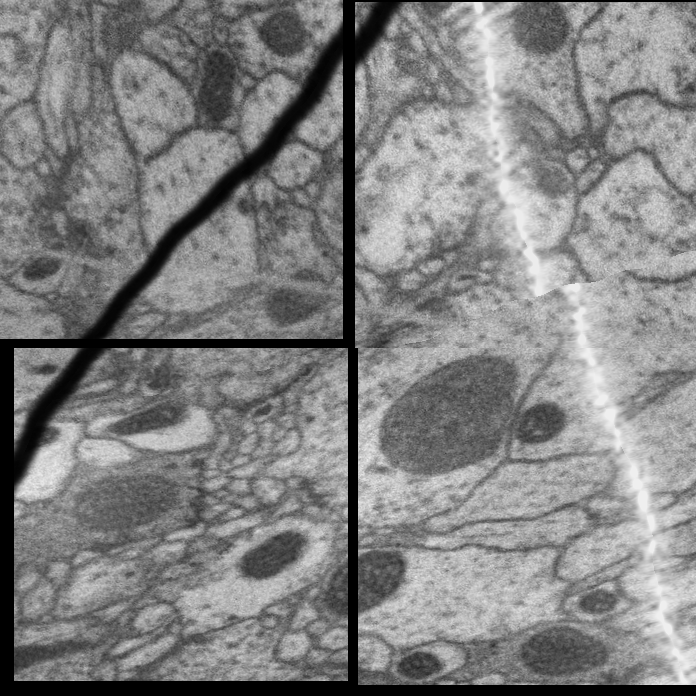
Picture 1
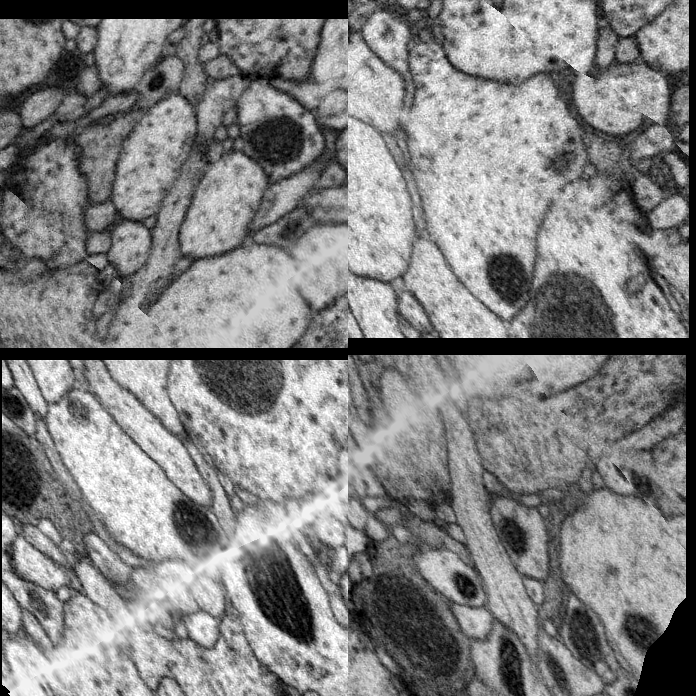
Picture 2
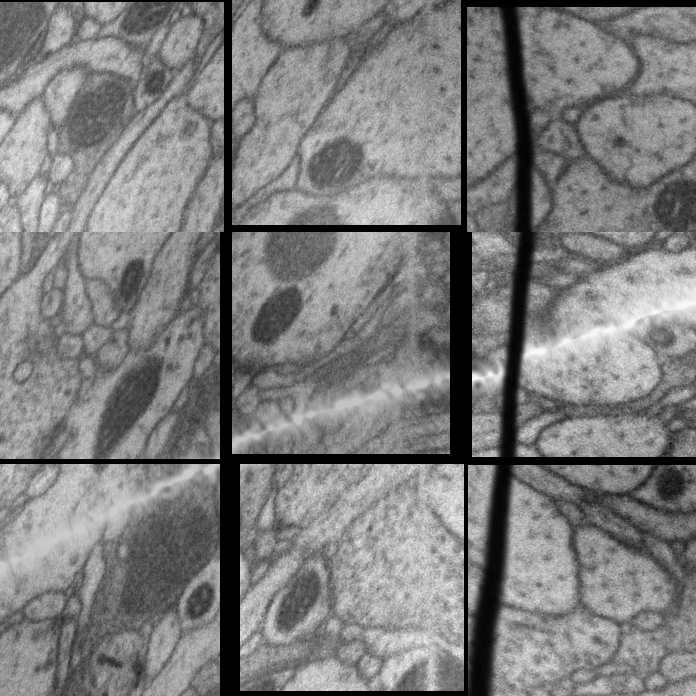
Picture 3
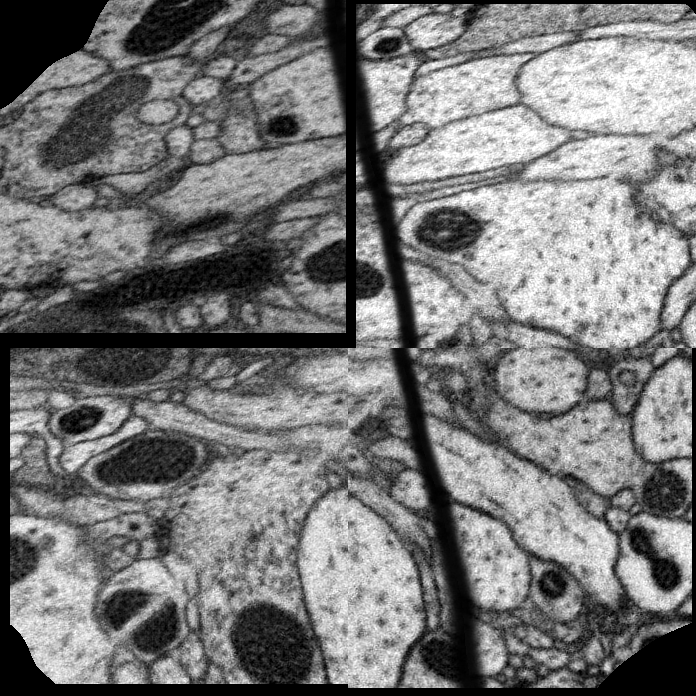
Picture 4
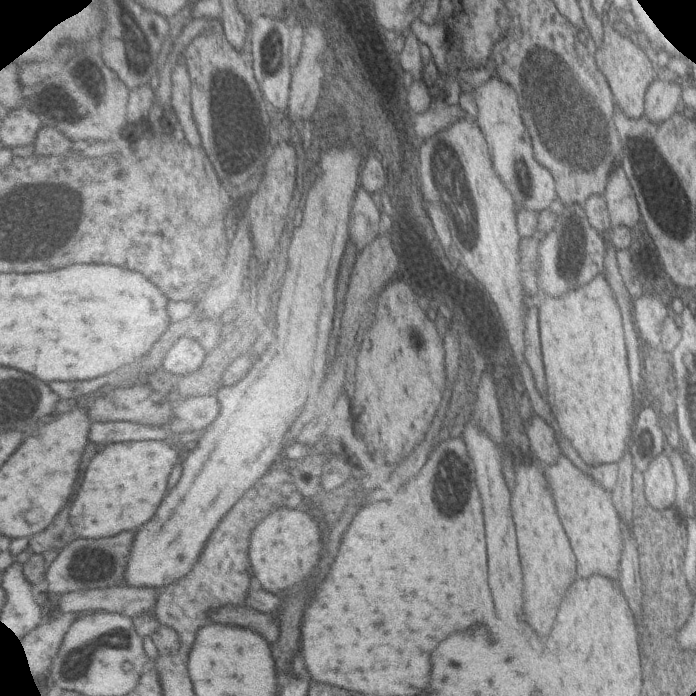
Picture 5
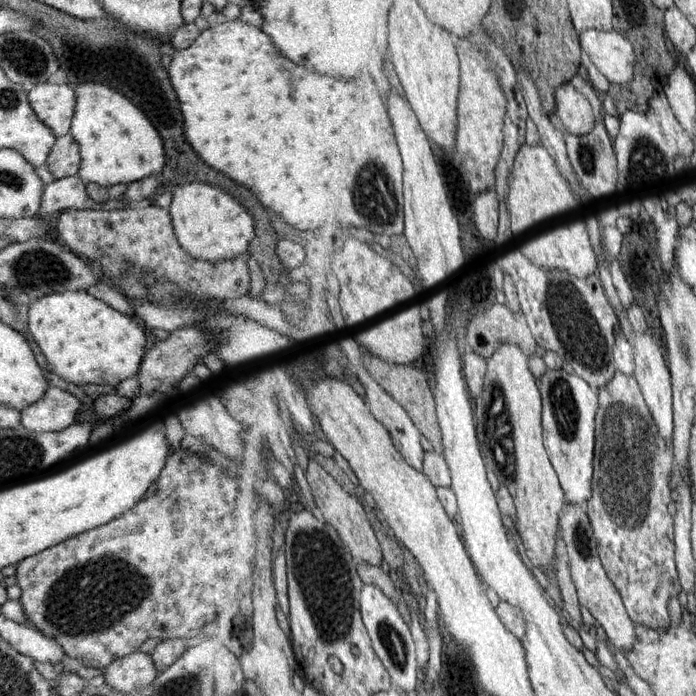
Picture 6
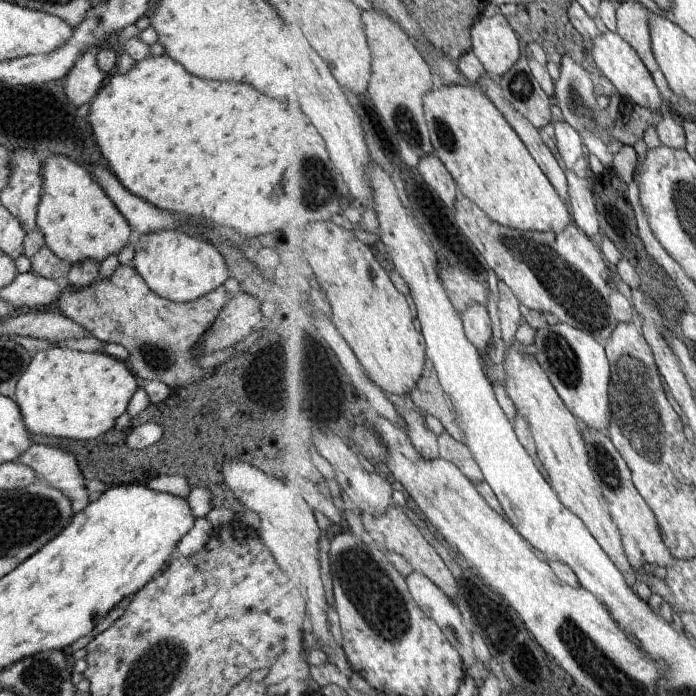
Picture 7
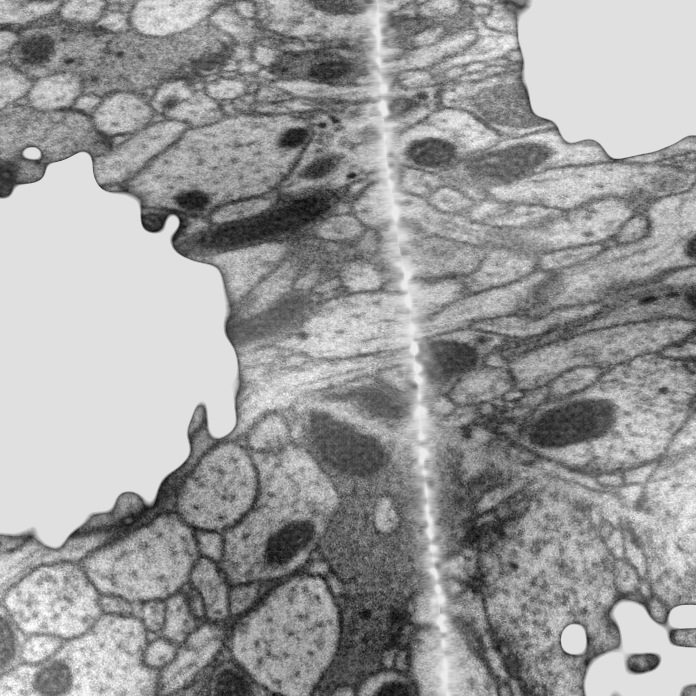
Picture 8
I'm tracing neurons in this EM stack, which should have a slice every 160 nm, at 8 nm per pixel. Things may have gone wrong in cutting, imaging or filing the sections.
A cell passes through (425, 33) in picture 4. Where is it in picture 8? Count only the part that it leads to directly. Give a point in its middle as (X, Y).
(125, 112)

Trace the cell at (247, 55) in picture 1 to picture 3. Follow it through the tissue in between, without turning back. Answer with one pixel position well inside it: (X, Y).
(682, 482)

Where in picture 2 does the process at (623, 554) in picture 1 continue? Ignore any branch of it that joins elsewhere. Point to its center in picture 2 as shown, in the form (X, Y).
(373, 304)

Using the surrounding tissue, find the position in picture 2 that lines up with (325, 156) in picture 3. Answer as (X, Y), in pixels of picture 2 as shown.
(506, 273)

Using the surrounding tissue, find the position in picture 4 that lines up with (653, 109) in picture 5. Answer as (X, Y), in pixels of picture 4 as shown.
(93, 47)

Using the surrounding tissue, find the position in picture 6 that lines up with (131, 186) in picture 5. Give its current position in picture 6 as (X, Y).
(214, 573)

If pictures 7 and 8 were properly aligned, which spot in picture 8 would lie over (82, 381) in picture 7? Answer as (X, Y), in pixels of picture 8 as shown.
(277, 616)

